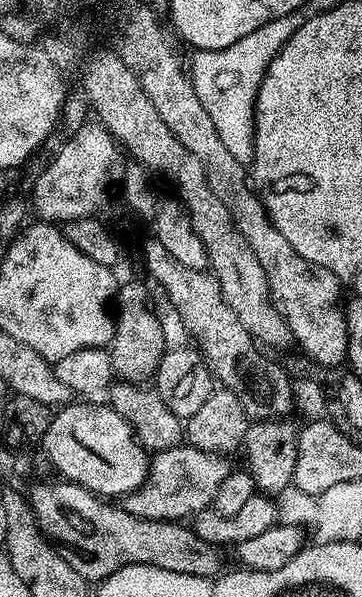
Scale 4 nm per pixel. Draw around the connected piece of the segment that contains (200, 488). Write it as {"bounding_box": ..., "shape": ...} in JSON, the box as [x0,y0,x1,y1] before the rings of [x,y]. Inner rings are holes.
{"bounding_box":[122,442,230,522],"shape":[[[185,442],[177,448],[155,453],[148,462],[148,476],[138,490],[123,497],[122,506],[130,514],[147,520],[184,522],[212,508],[214,494],[230,471],[225,457],[193,448]],[[188,516],[188,517],[187,517]]]}

